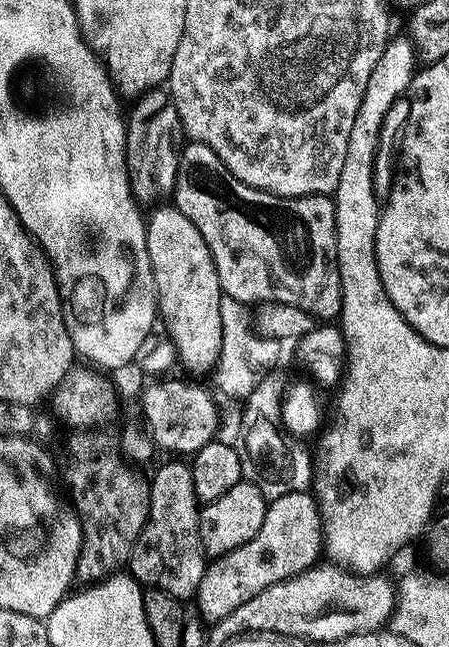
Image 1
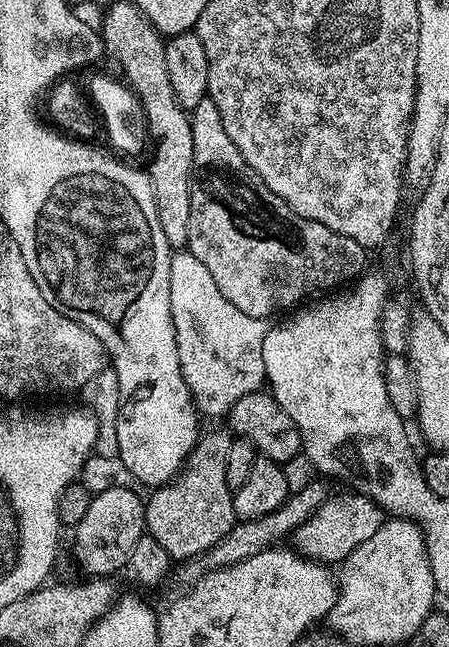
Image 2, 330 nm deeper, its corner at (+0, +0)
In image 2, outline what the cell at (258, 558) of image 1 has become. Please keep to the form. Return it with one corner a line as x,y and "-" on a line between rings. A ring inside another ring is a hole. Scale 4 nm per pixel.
355,490
347,491
341,496
329,495
328,500
318,506
315,514
292,533
290,540
295,551
307,560
315,560
325,566
339,565
354,549
362,546
366,538
378,534
378,530
384,525
386,513
383,508
377,506
369,496
362,496

